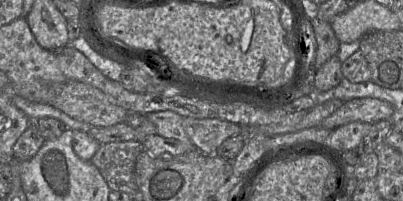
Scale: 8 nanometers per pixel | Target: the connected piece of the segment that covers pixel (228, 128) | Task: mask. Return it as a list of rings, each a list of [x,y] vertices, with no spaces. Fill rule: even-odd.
[[[184,117],[183,128],[193,147],[203,154],[215,154],[226,139],[242,133],[240,125],[216,118]]]

